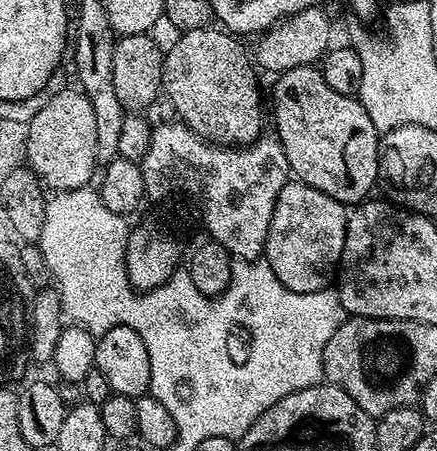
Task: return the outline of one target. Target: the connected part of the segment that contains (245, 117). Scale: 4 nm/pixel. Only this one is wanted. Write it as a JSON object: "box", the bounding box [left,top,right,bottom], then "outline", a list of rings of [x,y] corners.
{"box":[162,27,264,147],"outline":[[[209,27],[198,31],[186,31],[177,36],[172,50],[163,54],[162,93],[175,116],[198,136],[213,145],[243,147],[259,141],[260,128],[264,125],[264,109],[260,106],[260,85],[256,82],[257,70],[253,58],[239,45],[233,34],[220,27]]]}

